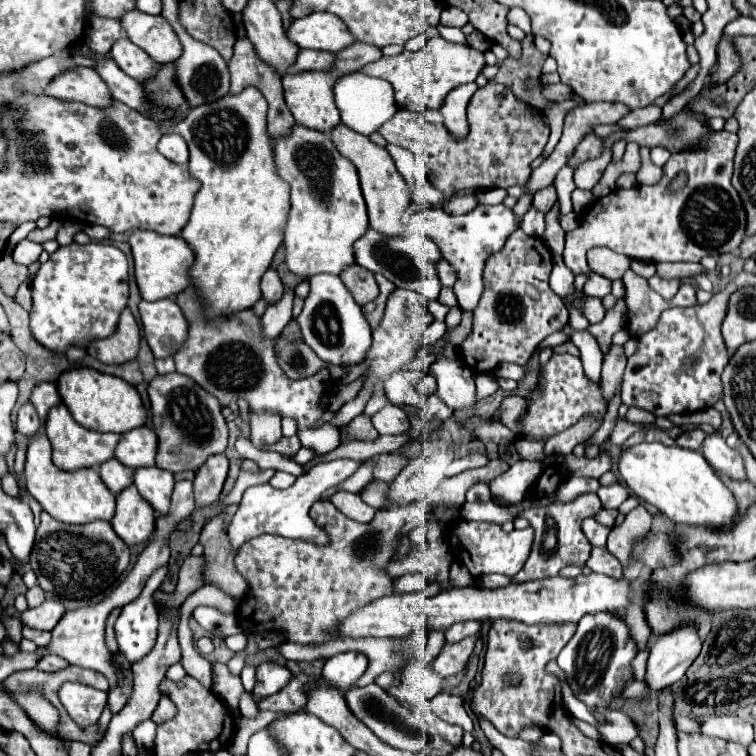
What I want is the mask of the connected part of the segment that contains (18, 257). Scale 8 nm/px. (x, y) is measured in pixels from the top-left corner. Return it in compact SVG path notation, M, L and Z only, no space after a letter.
M24 238L24 240L20 240L20 242L16 244L16 248L14 248L14 252L12 252L12 258L14 258L16 264L28 266L28 264L32 264L34 260L38 260L40 252L42 252L42 244L36 244L36 242Z

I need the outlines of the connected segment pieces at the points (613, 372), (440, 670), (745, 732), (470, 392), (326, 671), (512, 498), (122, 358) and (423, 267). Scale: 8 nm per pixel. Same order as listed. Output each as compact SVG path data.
M610 344L608 354L604 354L604 362L602 362L602 390L604 390L604 398L612 400L614 392L618 390L618 386L622 382L624 366L626 366L624 346Z
M476 636L464 638L460 642L444 642L440 654L432 662L432 670L436 674L440 674L442 678L448 678L448 676L462 672L462 668L466 666L466 662L472 654L474 642L476 642Z
M726 714L726 716L712 716L702 724L702 732L706 736L718 736L728 742L736 742L742 746L748 746L754 740L752 724L738 718L736 714Z
M438 356L428 372L438 382L438 396L452 410L470 410L476 404L476 384L472 380L472 370L464 366L464 360Z
M342 652L324 662L322 678L338 690L346 690L366 672L368 658L362 652Z
M516 462L512 464L512 468L494 478L488 486L490 486L490 492L494 498L502 500L502 502L508 502L508 504L514 504L514 502L520 502L526 494L526 490L538 480L538 476L544 472L544 464L542 462Z
M128 308L120 316L118 330L116 334L112 334L112 338L92 342L88 346L88 354L104 364L132 362L138 358L138 352L140 352L140 328Z
M368 228L366 234L362 238L358 238L354 242L354 254L356 254L356 264L364 266L370 272L378 272L384 274L390 282L394 282L398 288L408 288L408 290L416 290L420 292L426 300L436 300L438 292L442 288L436 266L432 264L432 260L428 258L426 250L422 246L418 246L416 242L412 242L410 238L404 236L394 236L388 238L384 234L380 234L378 230Z

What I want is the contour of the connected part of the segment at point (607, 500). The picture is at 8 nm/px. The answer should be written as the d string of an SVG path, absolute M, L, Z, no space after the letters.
M616 482L612 486L602 486L596 494L602 498L604 508L618 508L628 498L628 488Z

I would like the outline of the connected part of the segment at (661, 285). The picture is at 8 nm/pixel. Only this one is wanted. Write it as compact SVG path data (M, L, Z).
M652 276L652 278L648 278L648 284L650 284L664 300L672 300L674 294L676 294L676 290L678 290L678 286L680 286L680 280L662 280L662 278L658 278L658 276Z

